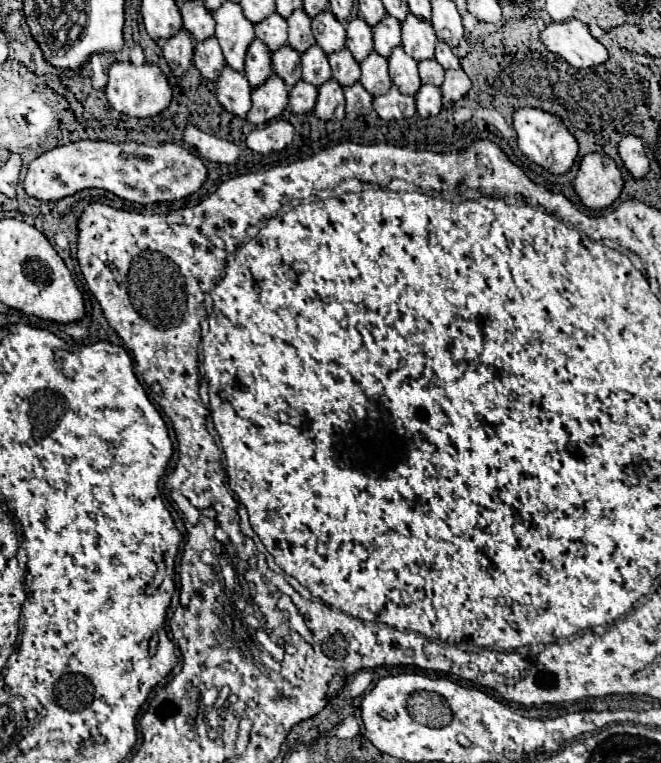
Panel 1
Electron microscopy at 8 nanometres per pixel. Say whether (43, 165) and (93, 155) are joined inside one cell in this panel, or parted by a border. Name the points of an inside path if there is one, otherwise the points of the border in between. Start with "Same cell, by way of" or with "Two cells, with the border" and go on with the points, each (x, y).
Same cell, by way of (68, 160)

